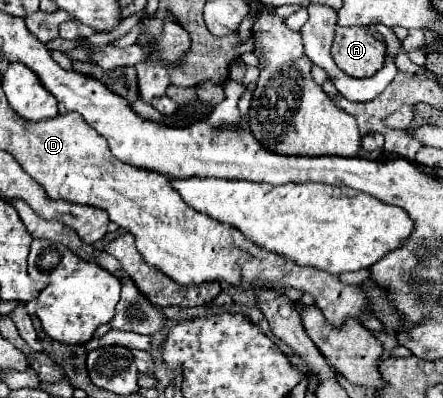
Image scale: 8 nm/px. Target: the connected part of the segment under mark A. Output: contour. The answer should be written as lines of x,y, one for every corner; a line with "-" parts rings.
337,26
333,58
343,72
355,78
373,76
377,70
383,68
385,44
377,40
367,28

